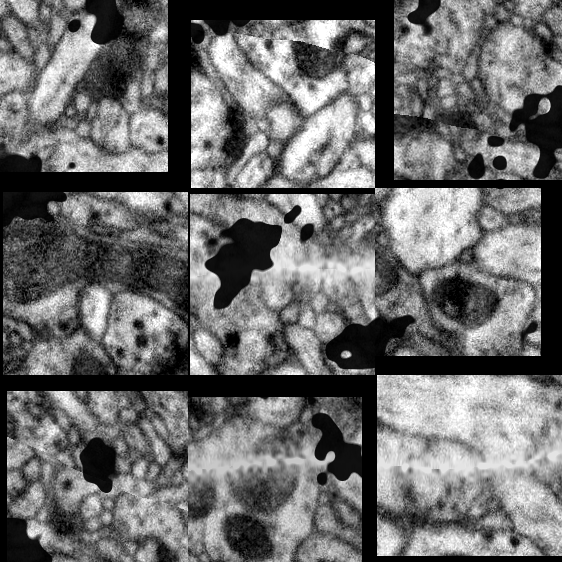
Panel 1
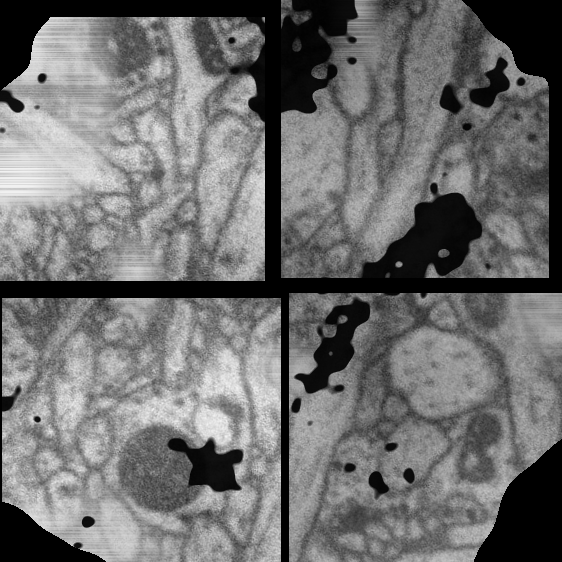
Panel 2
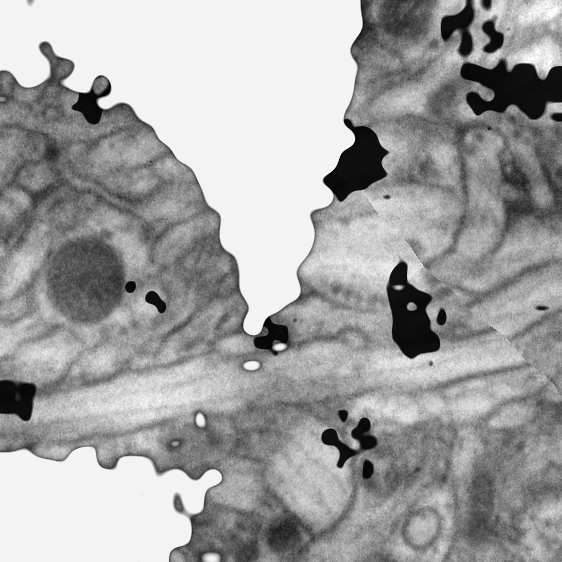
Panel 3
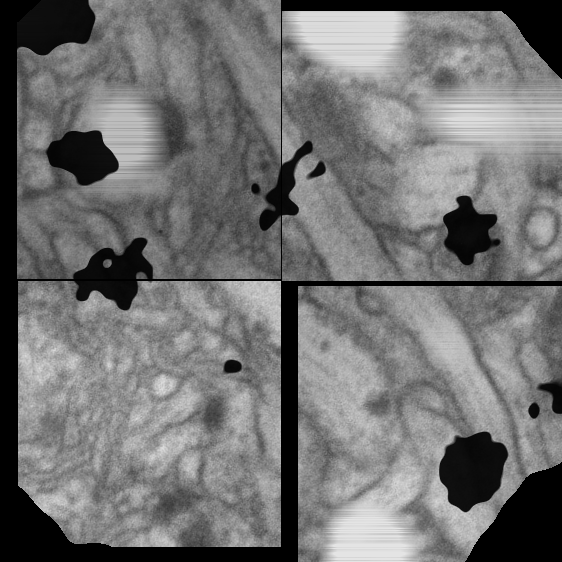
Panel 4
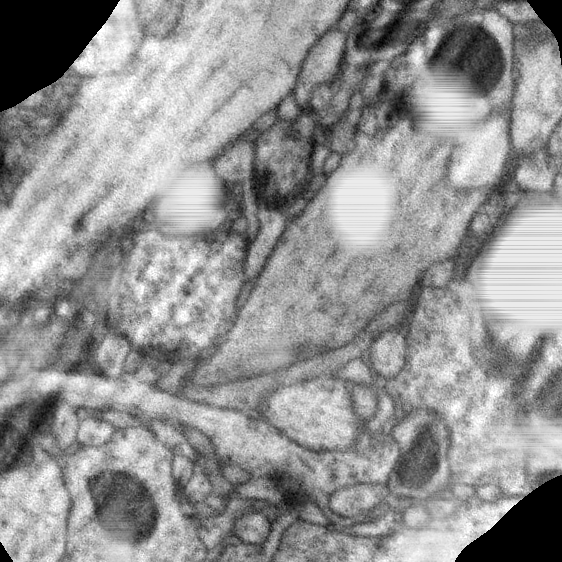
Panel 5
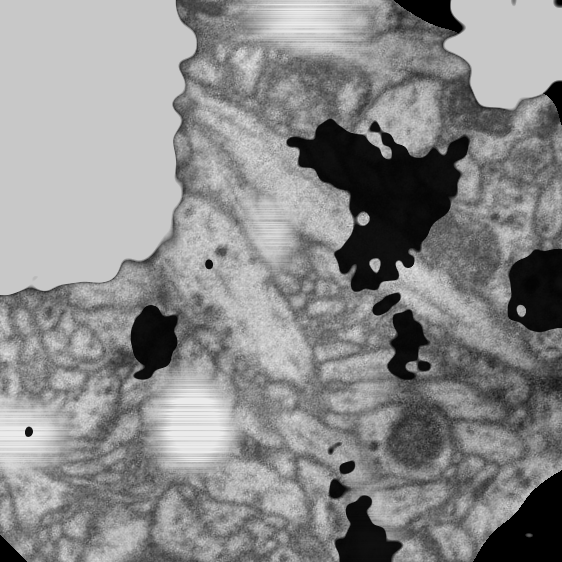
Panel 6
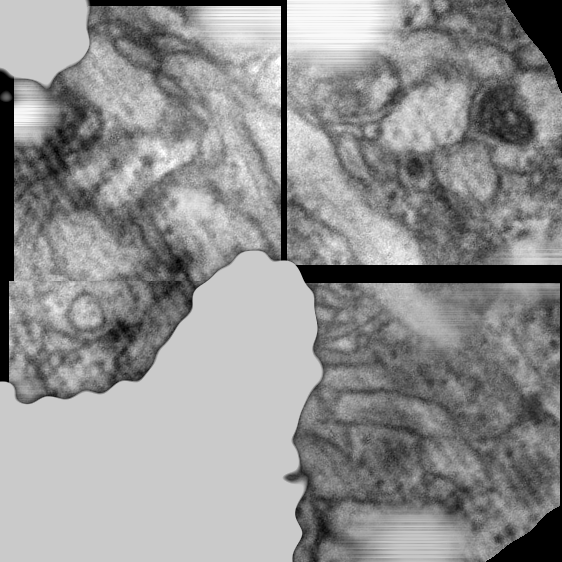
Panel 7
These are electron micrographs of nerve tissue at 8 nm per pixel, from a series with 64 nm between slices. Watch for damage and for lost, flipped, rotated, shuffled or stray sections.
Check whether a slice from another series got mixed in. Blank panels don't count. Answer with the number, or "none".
5

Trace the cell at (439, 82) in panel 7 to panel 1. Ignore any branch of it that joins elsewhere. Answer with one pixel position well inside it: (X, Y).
(431, 215)

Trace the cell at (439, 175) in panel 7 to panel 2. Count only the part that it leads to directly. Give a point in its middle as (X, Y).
(412, 449)

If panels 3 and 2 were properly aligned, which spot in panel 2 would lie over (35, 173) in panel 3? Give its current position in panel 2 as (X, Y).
(45, 455)

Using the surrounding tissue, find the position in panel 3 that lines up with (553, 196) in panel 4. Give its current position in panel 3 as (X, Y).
(407, 559)

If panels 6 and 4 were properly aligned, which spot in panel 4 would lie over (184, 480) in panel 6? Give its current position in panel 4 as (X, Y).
(94, 352)

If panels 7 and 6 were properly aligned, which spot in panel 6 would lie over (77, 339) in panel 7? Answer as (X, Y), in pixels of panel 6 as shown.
(79, 372)

